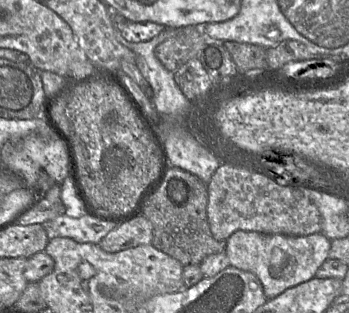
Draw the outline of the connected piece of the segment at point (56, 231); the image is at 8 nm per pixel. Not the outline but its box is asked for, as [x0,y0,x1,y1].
[42,214,118,244]

